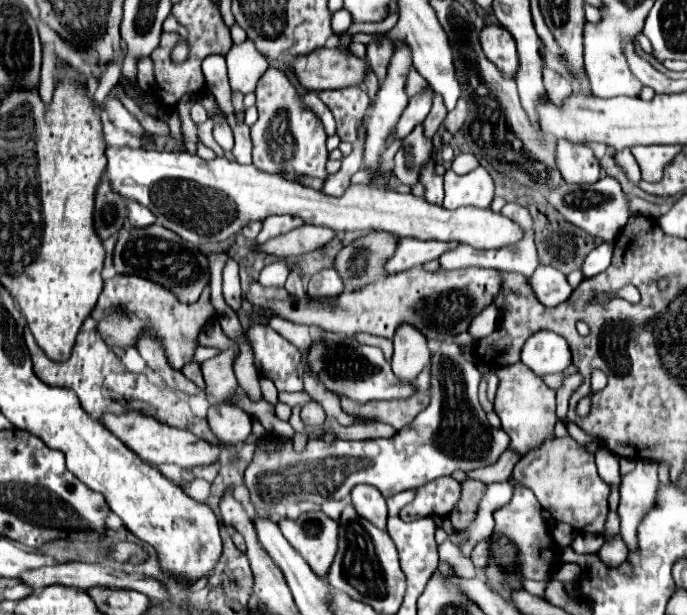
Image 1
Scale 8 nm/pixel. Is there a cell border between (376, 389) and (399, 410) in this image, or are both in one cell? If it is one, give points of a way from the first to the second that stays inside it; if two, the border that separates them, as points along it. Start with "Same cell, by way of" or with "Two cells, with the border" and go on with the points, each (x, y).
Two cells, with the border (340, 398), (348, 398), (351, 399), (353, 402), (364, 404), (382, 400), (400, 400), (401, 398), (410, 398), (415, 392)

